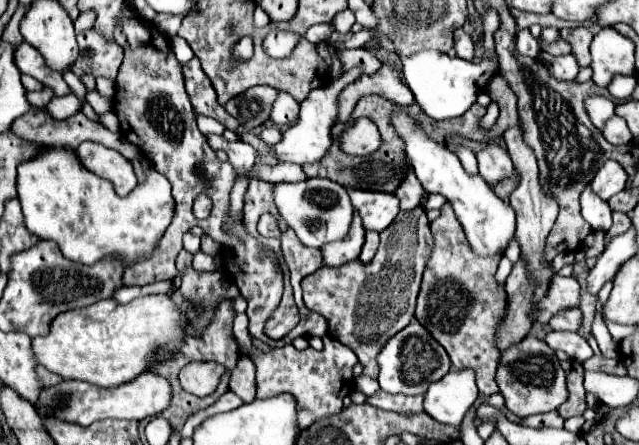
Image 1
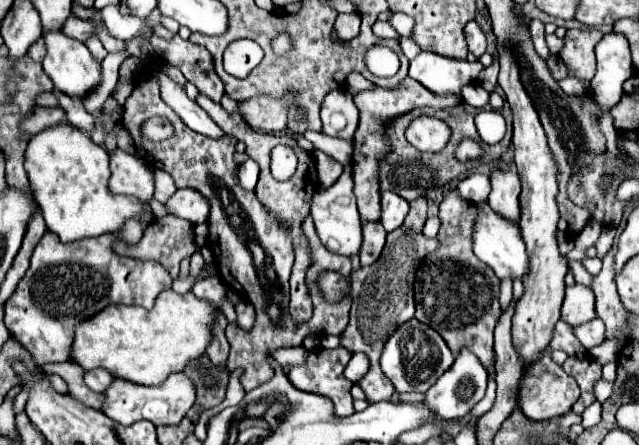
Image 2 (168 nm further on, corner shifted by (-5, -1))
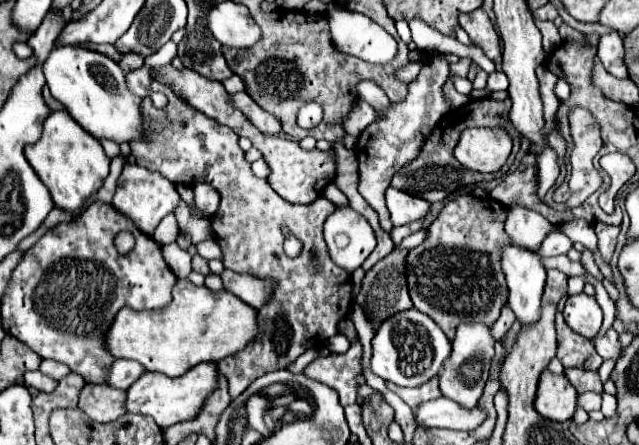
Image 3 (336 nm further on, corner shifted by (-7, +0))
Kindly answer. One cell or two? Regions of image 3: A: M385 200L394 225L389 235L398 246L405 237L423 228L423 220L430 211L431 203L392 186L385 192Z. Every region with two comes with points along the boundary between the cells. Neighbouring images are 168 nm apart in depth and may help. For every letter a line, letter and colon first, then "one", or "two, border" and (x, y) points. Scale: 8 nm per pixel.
A: two, border (422, 220), (413, 220), (393, 227)

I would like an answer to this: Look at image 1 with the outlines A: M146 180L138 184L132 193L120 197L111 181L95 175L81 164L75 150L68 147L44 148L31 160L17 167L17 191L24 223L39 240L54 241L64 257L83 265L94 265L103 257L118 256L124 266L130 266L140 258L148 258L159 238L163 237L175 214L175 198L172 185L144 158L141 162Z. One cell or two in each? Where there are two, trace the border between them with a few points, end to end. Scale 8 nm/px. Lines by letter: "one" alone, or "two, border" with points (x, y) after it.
A: one

